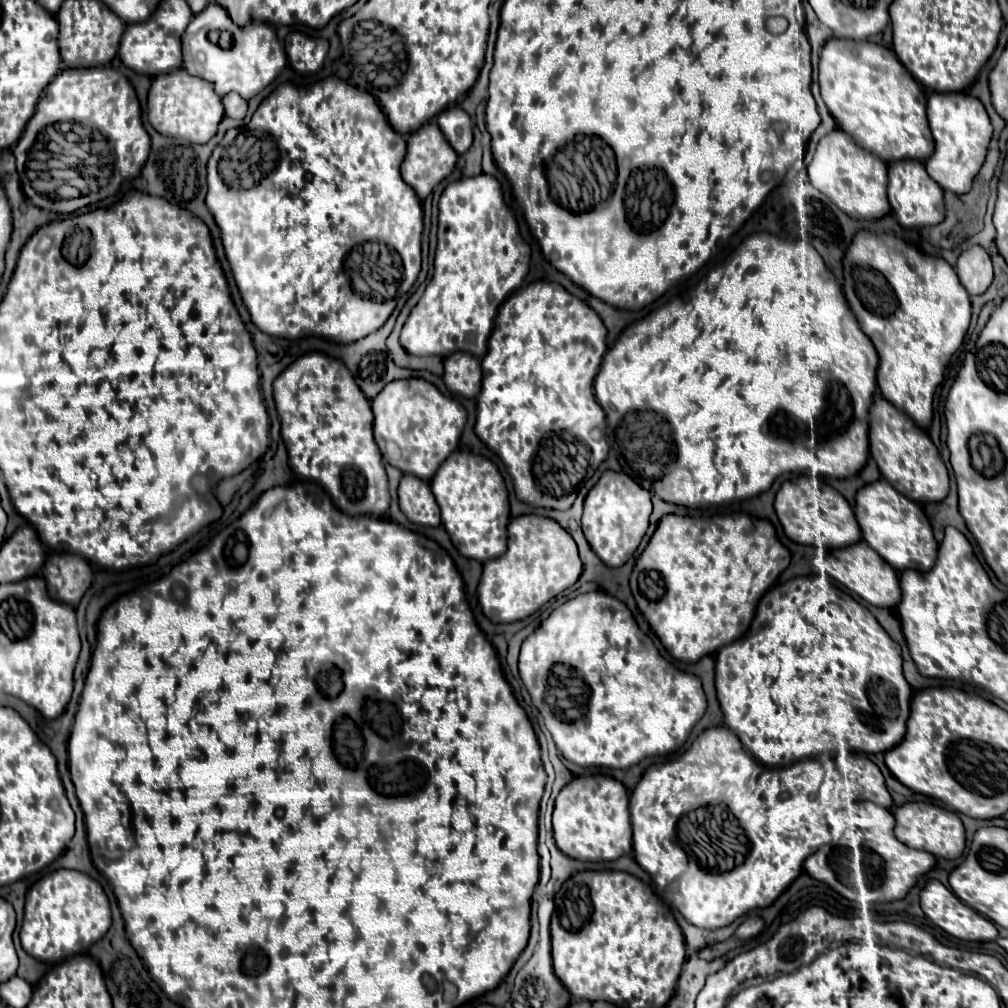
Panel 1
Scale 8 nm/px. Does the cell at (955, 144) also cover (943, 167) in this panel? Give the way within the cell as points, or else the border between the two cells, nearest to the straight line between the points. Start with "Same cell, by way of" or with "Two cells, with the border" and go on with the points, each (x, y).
Same cell, by way of (946, 155)

